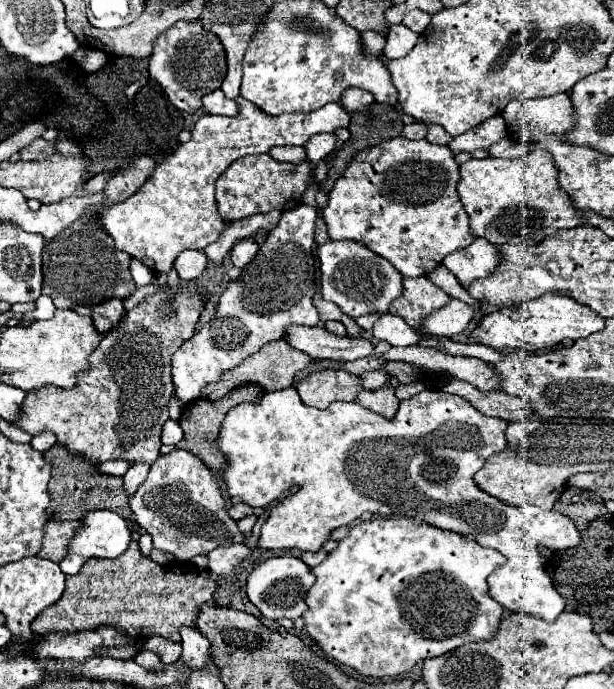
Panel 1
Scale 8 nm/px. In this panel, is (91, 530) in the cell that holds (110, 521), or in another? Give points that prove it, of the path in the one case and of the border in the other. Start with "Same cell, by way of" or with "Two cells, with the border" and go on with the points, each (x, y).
Same cell, by way of (102, 532)

